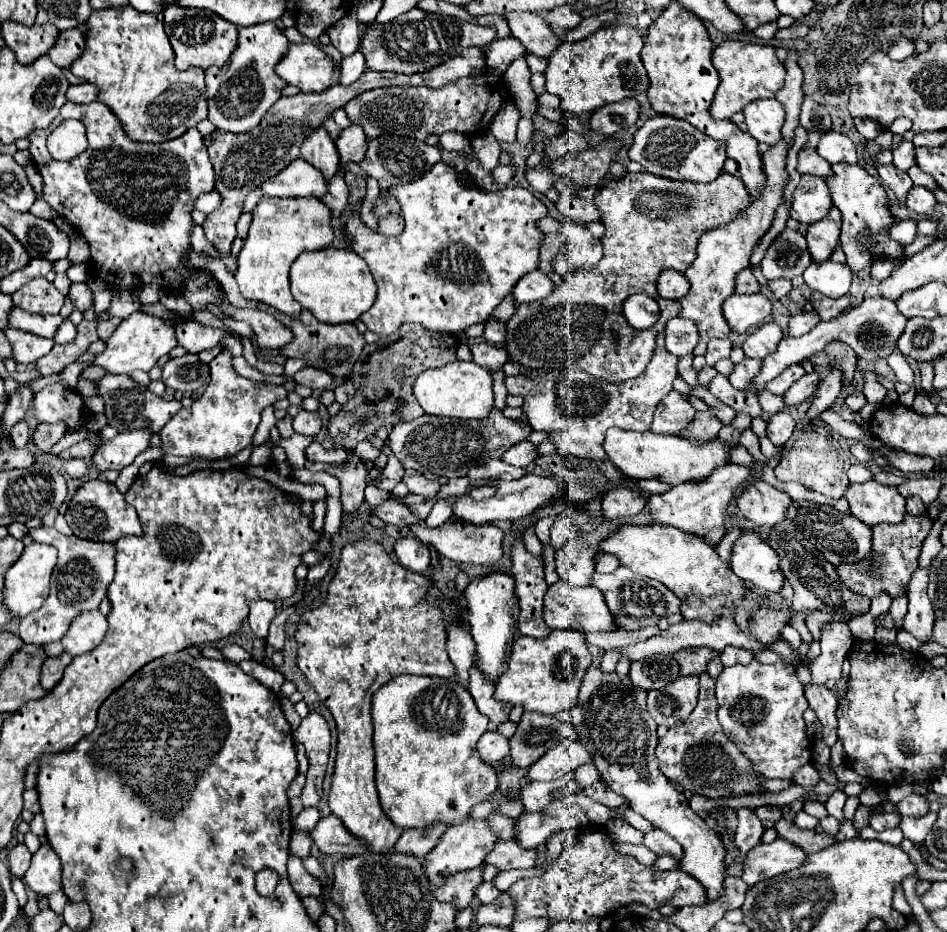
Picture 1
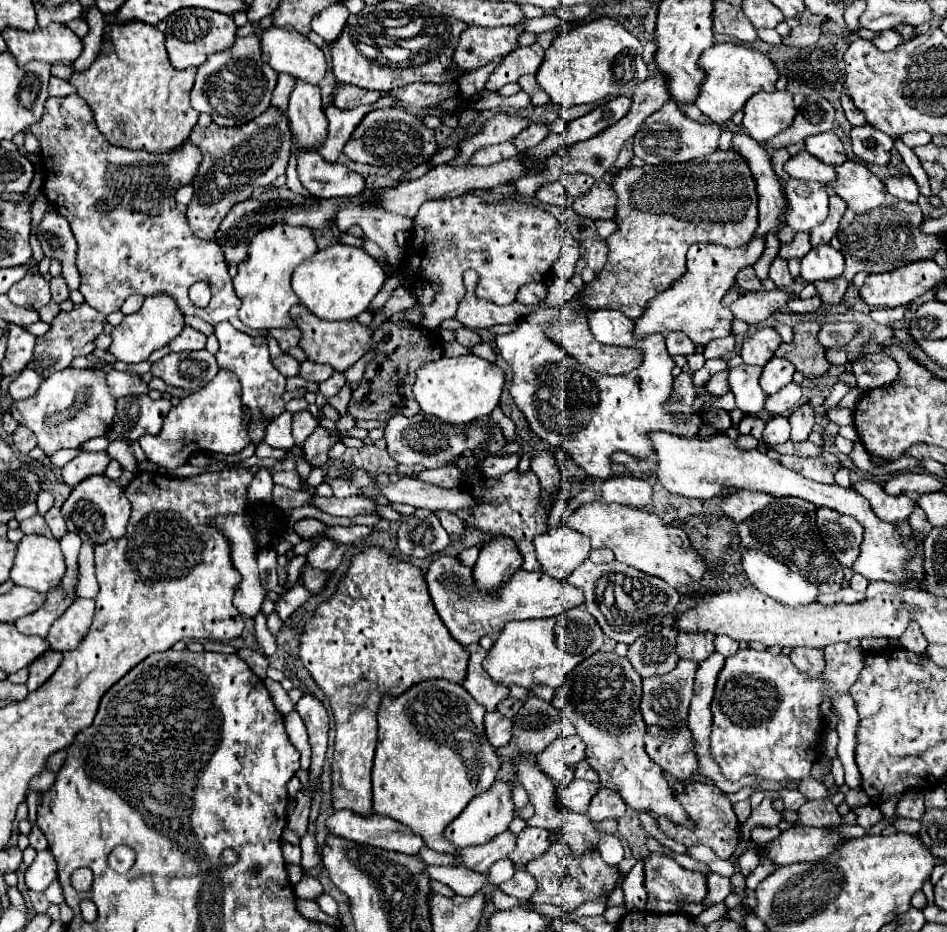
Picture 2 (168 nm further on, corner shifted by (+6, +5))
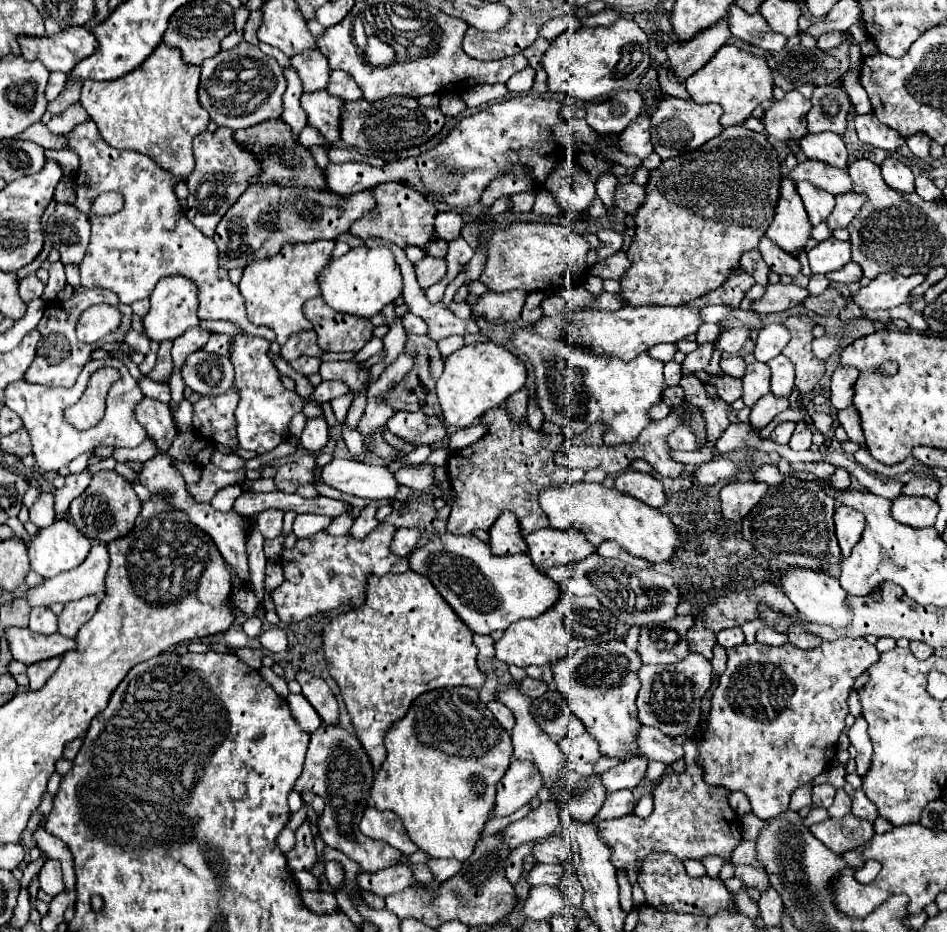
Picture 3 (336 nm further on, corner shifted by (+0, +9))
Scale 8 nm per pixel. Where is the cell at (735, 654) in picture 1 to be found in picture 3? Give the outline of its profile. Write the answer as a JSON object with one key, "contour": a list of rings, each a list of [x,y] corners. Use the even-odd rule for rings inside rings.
{"contour":[[[730,627],[730,629],[722,629],[718,633],[718,643],[722,647],[736,647],[736,645],[742,645],[744,643],[744,633],[740,627]]]}

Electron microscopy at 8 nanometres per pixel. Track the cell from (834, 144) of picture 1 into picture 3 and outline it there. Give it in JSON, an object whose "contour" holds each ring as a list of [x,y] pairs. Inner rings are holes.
{"contour":[[[808,133],[804,139],[800,139],[800,149],[804,151],[804,155],[808,159],[822,161],[832,167],[844,169],[846,161],[848,161],[848,151],[846,151],[846,145],[840,135],[832,135],[832,133],[812,135],[812,133]]]}

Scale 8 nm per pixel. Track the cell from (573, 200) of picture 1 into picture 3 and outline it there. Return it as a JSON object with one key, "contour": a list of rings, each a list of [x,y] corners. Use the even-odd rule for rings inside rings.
{"contour":[[[624,183],[616,187],[616,207],[622,209],[628,215],[634,215],[638,211],[638,207],[644,203],[646,199],[646,187],[644,185],[636,185],[636,183]]]}

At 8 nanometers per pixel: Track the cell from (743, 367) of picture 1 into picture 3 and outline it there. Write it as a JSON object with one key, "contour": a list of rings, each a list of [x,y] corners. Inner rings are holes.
{"contour":[[[758,361],[748,365],[742,383],[744,383],[742,401],[744,401],[746,407],[754,407],[754,403],[760,397],[770,393],[770,371],[768,371],[768,365],[766,363],[758,363]]]}

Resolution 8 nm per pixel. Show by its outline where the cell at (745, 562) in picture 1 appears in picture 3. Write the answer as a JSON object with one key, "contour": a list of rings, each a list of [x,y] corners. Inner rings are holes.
{"contour":[[[796,567],[796,569],[784,571],[782,577],[778,579],[778,585],[784,587],[784,593],[796,605],[798,613],[802,613],[812,623],[822,623],[822,625],[830,625],[836,629],[844,629],[852,621],[852,611],[846,603],[848,593],[842,589],[836,577],[830,577],[826,573],[816,573],[812,569]]]}

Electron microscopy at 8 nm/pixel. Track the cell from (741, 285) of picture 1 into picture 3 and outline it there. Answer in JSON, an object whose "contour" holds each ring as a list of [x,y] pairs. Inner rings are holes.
{"contour":[[[752,249],[752,251],[742,253],[742,257],[740,257],[740,267],[742,267],[746,273],[750,273],[750,275],[756,279],[756,283],[762,283],[762,285],[768,283],[768,273],[770,273],[770,269],[768,269],[768,265],[764,263],[764,259],[762,259],[762,255],[760,255],[758,249]]]}

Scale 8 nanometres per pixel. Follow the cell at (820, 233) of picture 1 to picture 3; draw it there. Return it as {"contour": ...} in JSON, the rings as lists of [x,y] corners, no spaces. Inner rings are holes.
{"contour":[[[854,191],[836,195],[836,207],[834,207],[832,215],[828,217],[828,227],[830,229],[848,227],[848,223],[858,215],[864,201],[866,201],[866,195],[860,195],[860,193],[854,193]]]}

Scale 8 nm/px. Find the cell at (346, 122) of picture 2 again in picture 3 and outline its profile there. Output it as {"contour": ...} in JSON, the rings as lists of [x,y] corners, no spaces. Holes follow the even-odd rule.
{"contour":[[[326,89],[314,91],[314,93],[302,93],[300,97],[302,109],[308,115],[308,125],[316,127],[328,143],[338,143],[340,139],[340,103],[344,103],[340,97],[328,95]]]}

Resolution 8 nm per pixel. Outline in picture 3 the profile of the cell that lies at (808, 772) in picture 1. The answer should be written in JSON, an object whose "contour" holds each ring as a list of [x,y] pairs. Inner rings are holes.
{"contour":[[[814,785],[812,789],[812,807],[830,807],[834,801],[836,789],[832,785]]]}

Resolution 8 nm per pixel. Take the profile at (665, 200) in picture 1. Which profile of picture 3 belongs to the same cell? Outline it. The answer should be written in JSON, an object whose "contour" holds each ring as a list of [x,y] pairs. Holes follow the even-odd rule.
{"contour":[[[726,127],[722,129],[720,135],[716,135],[714,139],[710,139],[708,143],[704,143],[700,149],[696,151],[690,151],[690,153],[684,153],[684,155],[678,155],[678,157],[672,157],[672,159],[666,159],[662,161],[662,165],[654,171],[650,171],[650,181],[648,181],[648,195],[646,195],[646,201],[644,205],[638,209],[638,213],[634,215],[634,221],[636,221],[636,235],[634,235],[634,241],[628,249],[628,259],[630,259],[630,269],[628,269],[628,275],[624,275],[624,279],[620,279],[622,283],[622,291],[620,291],[620,297],[636,307],[640,305],[684,305],[696,297],[702,297],[706,295],[708,291],[720,287],[732,273],[732,269],[738,265],[740,261],[740,255],[744,251],[750,251],[750,249],[756,249],[758,243],[760,243],[760,237],[766,233],[766,229],[770,227],[772,219],[774,219],[774,213],[776,213],[776,203],[780,199],[780,181],[782,181],[782,163],[780,163],[780,157],[778,153],[774,151],[774,147],[770,145],[768,137],[764,133],[756,133],[756,131],[750,131],[746,127]]]}

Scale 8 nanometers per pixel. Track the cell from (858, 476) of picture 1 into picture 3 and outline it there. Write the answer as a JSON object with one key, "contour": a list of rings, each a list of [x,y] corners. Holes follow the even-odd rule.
{"contour":[[[836,469],[836,473],[830,477],[830,483],[838,491],[846,491],[850,487],[850,473],[846,469]]]}

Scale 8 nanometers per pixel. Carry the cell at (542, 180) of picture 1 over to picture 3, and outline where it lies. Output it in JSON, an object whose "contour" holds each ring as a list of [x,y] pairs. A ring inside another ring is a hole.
{"contour":[[[522,191],[522,193],[514,193],[508,197],[508,203],[510,203],[510,211],[514,213],[528,213],[534,205],[534,191]]]}

